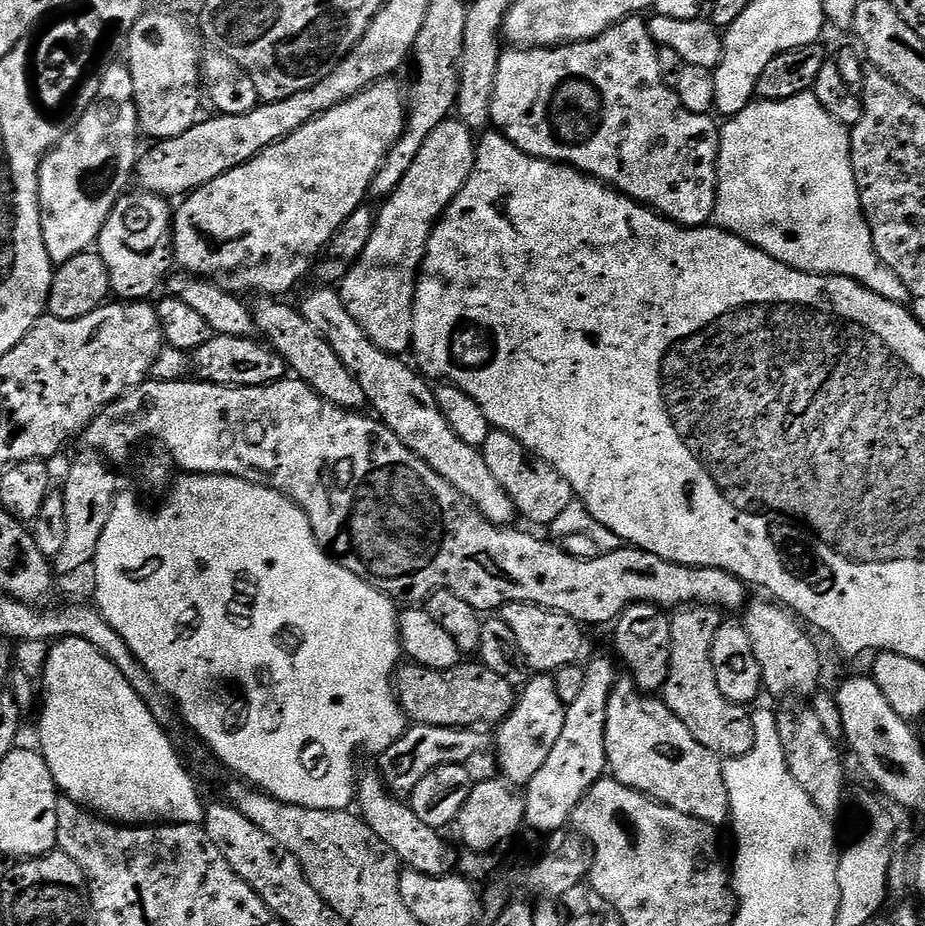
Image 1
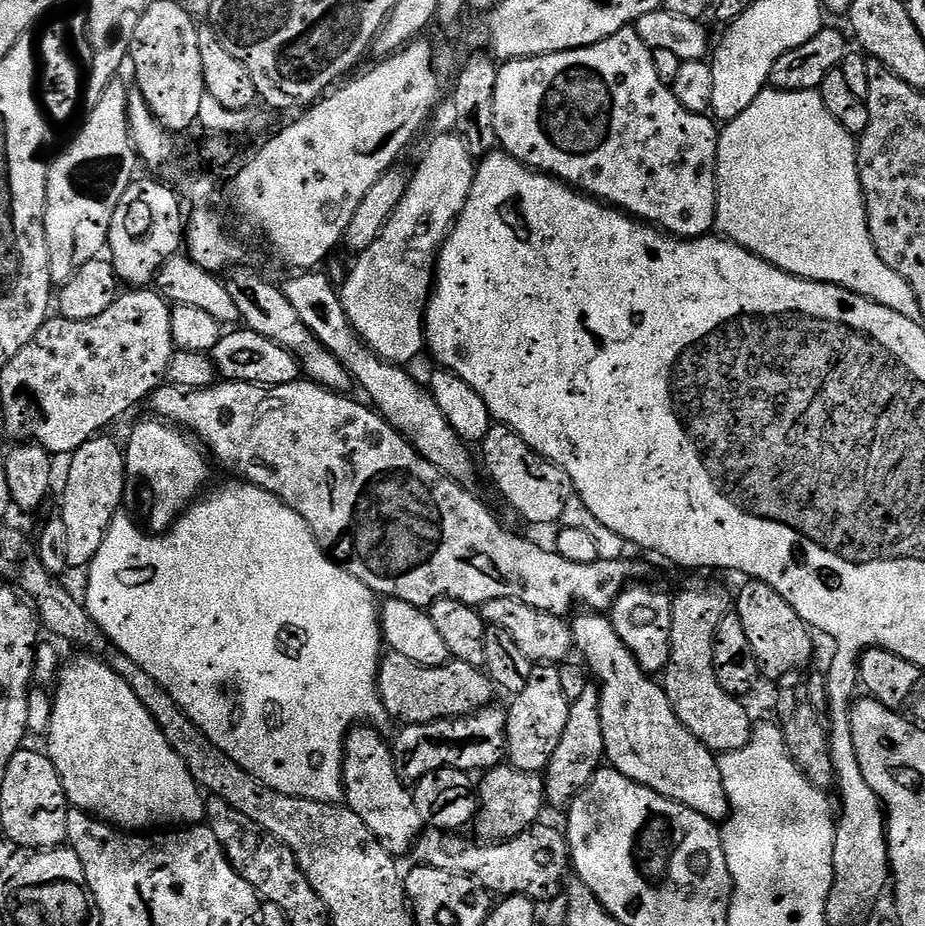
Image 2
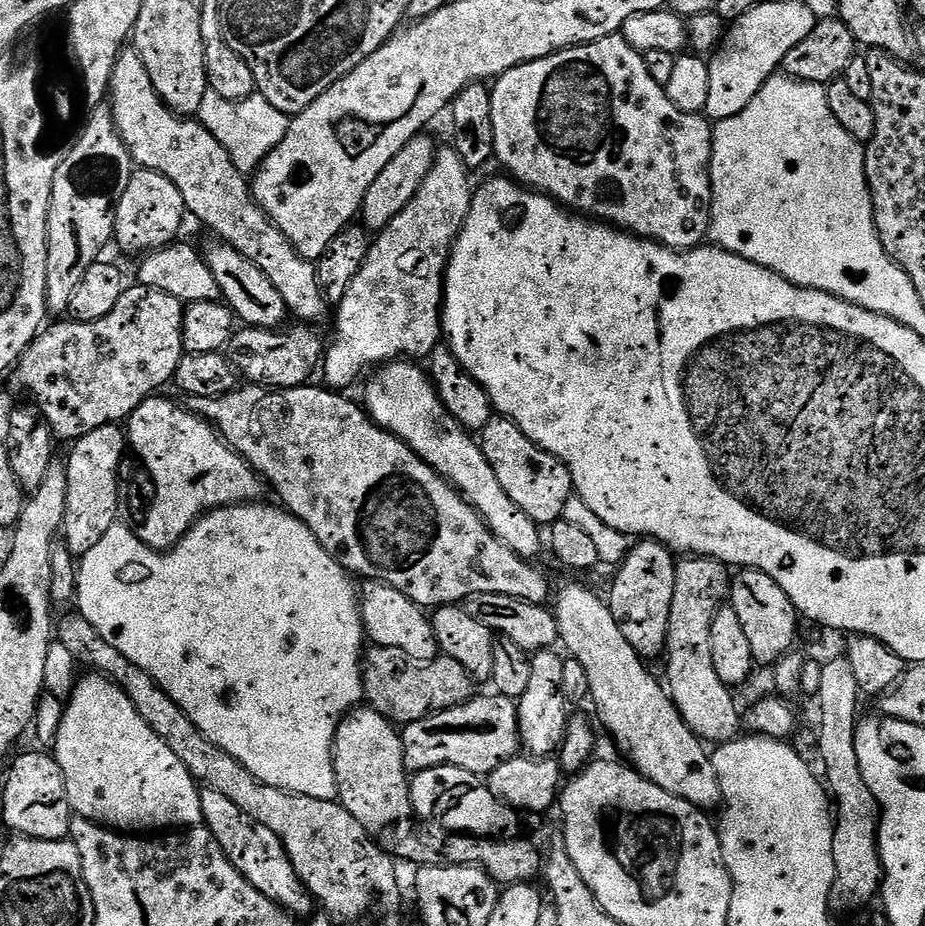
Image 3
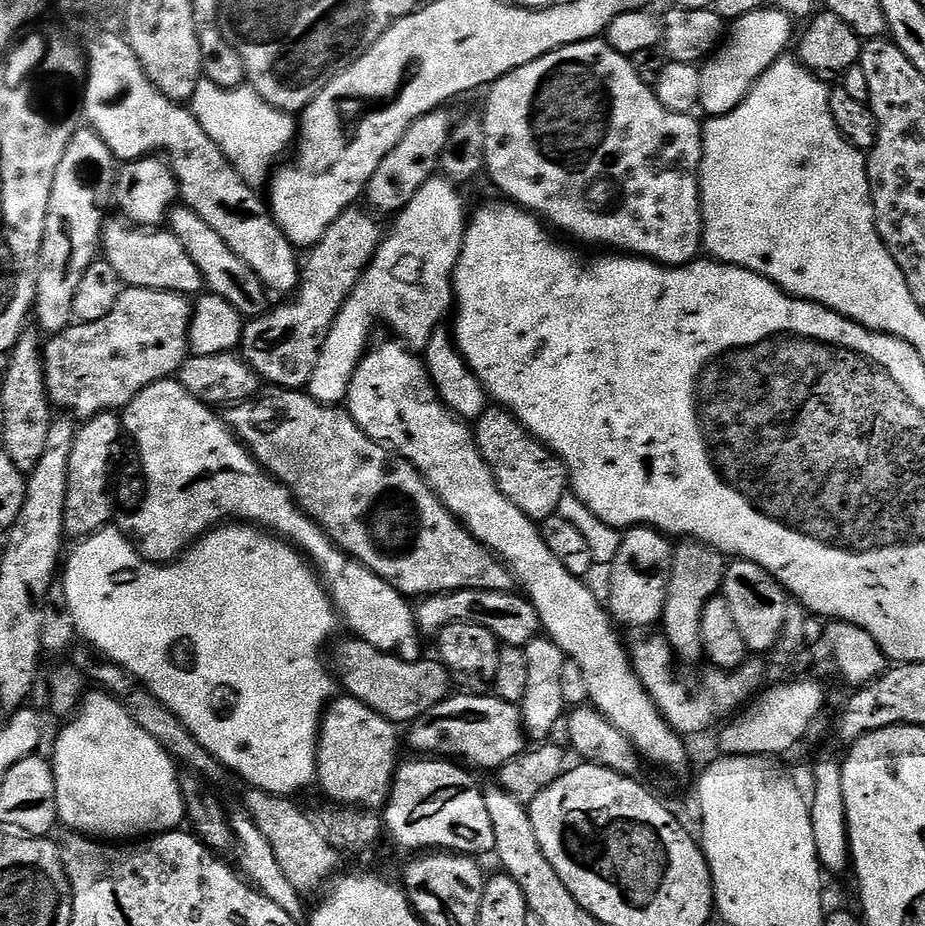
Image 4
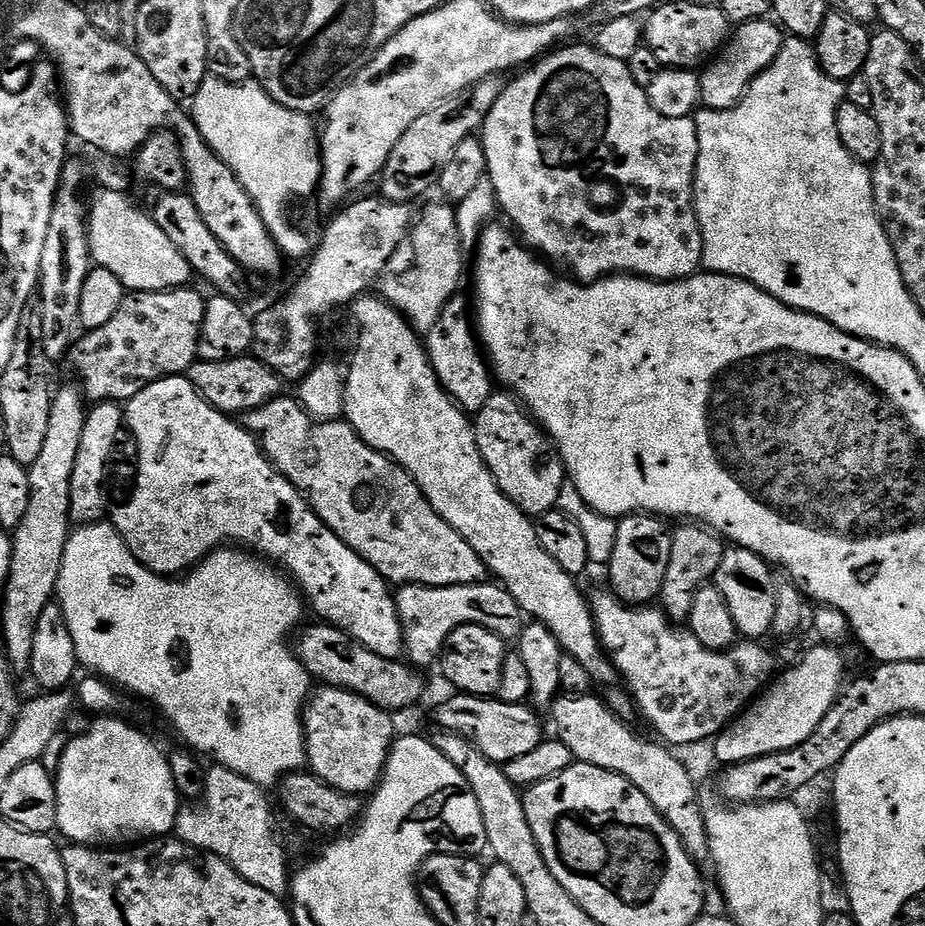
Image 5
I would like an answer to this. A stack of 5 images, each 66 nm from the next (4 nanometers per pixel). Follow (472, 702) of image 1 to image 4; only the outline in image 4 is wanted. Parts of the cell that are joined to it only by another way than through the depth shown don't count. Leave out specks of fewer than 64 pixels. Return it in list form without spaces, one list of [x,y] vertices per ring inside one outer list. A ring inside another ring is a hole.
[[[347,639],[336,648],[336,668],[344,683],[343,691],[358,702],[368,704],[370,710],[382,714],[397,726],[411,725],[412,721],[429,712],[435,704],[448,699],[453,691],[454,677],[439,659],[421,658],[406,662],[391,656],[389,652],[379,652],[364,640]]]

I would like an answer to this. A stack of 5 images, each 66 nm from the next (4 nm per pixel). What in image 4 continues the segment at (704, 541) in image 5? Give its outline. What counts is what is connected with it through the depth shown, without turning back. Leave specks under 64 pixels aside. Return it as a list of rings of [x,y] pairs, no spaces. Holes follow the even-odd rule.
[[[688,538],[675,545],[662,635],[681,665],[696,664],[705,659],[702,646],[702,610],[706,610],[706,602],[710,602],[712,596],[721,595],[728,565],[729,561],[724,553],[709,544],[700,543],[699,540]]]

